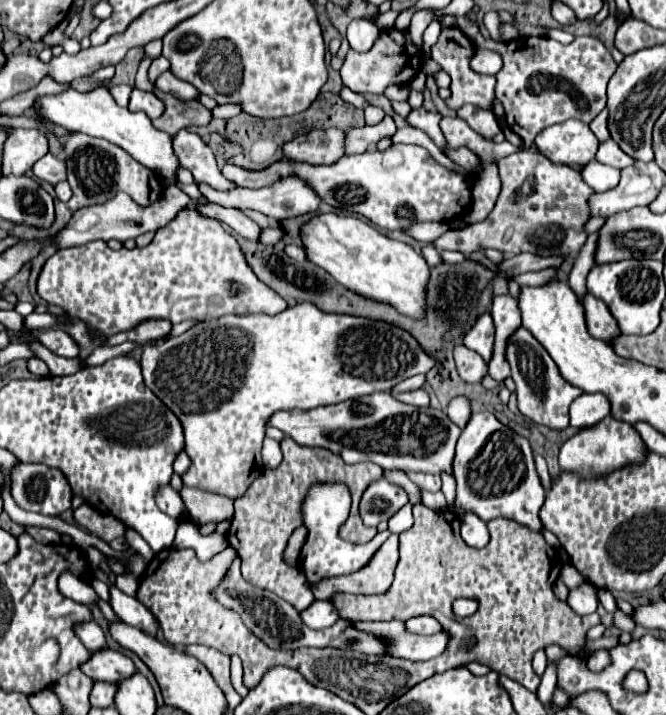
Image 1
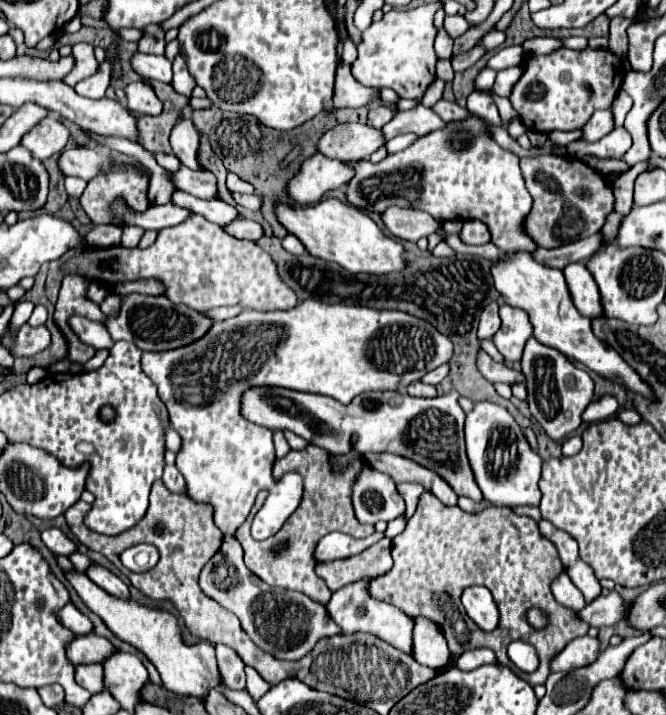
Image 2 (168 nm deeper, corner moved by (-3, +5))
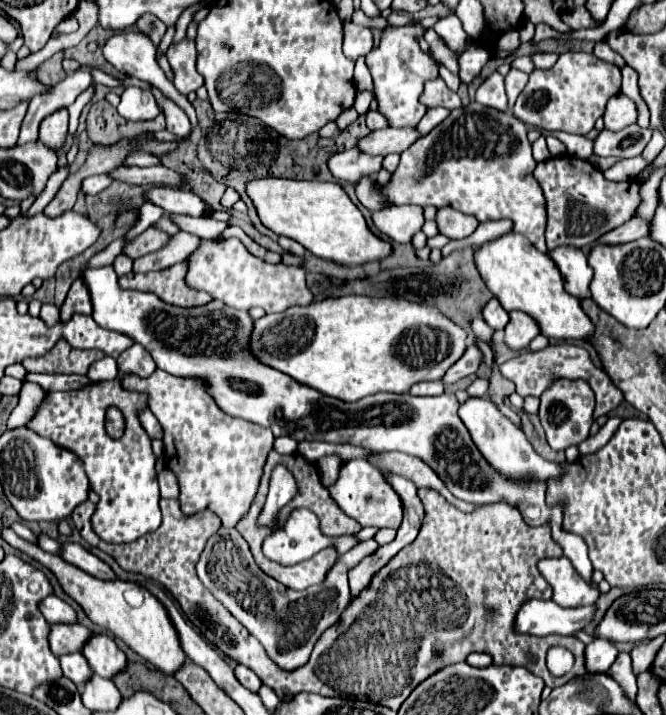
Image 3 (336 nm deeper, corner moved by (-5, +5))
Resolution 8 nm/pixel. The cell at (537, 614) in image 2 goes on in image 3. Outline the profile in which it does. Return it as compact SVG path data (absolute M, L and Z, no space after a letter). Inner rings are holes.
M530 599L516 615L516 631L524 635L576 635L596 613L596 605L588 607L560 607L554 601Z

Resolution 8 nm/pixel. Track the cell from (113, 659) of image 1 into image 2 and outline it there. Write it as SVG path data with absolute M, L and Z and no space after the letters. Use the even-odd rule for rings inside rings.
M76 635L68 645L66 645L66 655L74 665L86 665L86 663L102 663L108 655L112 655L116 649L114 645L96 635Z

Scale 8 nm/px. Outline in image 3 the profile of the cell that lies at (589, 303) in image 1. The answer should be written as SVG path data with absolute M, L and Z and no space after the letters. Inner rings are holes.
M558 247L550 251L550 257L564 277L564 289L582 301L590 299L592 267L586 261L586 253L576 247Z

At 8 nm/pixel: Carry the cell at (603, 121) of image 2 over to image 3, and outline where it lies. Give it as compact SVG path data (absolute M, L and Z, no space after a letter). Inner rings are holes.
M622 93L614 95L604 111L604 127L608 131L620 131L636 121L636 105Z

